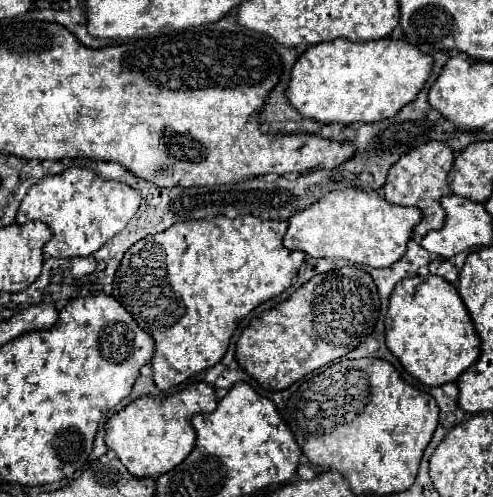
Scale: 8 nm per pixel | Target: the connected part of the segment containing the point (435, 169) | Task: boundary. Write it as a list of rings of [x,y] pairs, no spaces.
[[[426,143],[420,145],[416,149],[412,149],[408,155],[402,155],[394,165],[392,171],[388,171],[388,179],[384,185],[384,193],[386,193],[386,201],[396,203],[396,205],[414,205],[422,211],[422,221],[414,227],[414,233],[418,235],[426,235],[430,231],[438,231],[444,225],[444,209],[440,207],[440,197],[450,195],[450,187],[448,187],[448,171],[454,163],[454,155],[452,149],[448,147],[448,143]]]

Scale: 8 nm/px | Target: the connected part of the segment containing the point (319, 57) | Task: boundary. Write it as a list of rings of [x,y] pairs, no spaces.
[[[336,39],[304,51],[292,69],[286,95],[304,117],[320,123],[376,123],[412,103],[424,87],[434,59],[400,39]]]

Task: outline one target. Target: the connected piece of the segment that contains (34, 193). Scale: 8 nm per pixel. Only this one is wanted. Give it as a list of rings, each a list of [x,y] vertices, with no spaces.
[[[74,167],[60,175],[48,175],[44,179],[40,179],[36,185],[32,185],[28,195],[24,197],[24,203],[20,205],[16,221],[18,223],[26,223],[28,219],[42,221],[52,229],[52,239],[44,247],[46,255],[50,255],[50,257],[88,257],[90,253],[98,251],[110,237],[114,237],[136,215],[138,207],[140,207],[140,193],[136,189],[132,189],[120,181],[100,179],[90,169]]]

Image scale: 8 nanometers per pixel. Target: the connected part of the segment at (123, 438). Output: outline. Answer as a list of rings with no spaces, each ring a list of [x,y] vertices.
[[[202,381],[190,383],[180,393],[164,399],[140,397],[106,421],[104,441],[124,463],[130,475],[156,479],[162,473],[172,471],[194,449],[196,433],[190,419],[196,413],[212,413],[214,409],[216,409],[214,387]]]

